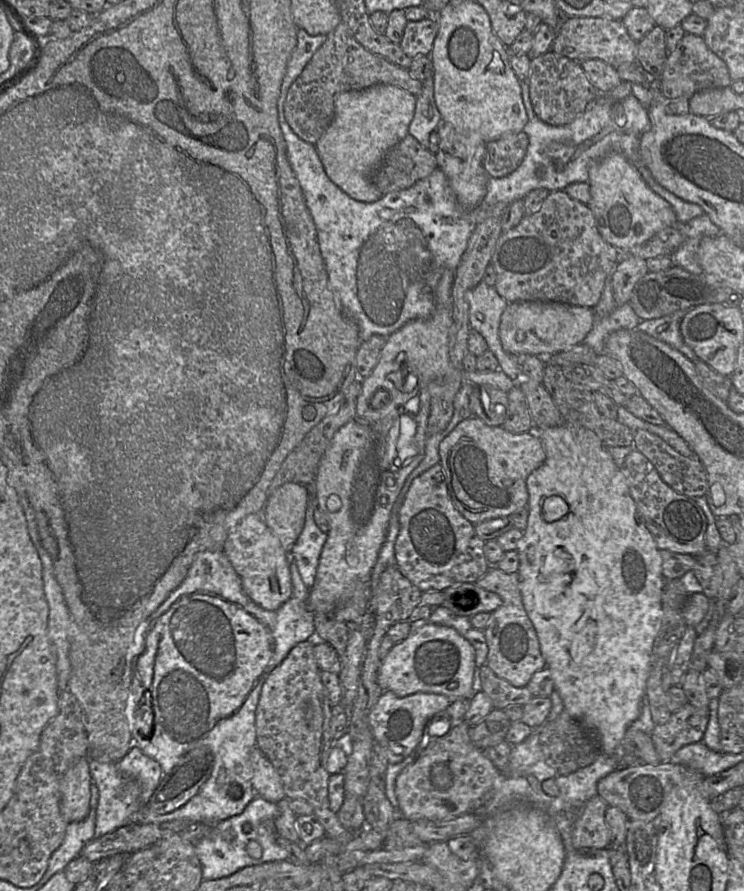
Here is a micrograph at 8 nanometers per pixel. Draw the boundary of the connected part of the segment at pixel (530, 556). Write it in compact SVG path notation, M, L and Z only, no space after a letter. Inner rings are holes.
M563 423L554 427L537 428L536 436L543 443L546 459L526 479L529 495L527 504L528 519L523 536L519 540L516 549L519 556L519 568L516 574L522 595L522 604L536 631L541 654L546 662L546 667L552 673L554 690L559 693L564 704L564 710L571 717L578 720L595 737L601 753L609 756L623 755L621 742L627 729L641 715L643 700L646 695L646 682L650 672L652 648L663 619L662 592L666 579L662 575L660 550L630 495L625 475L615 464L612 456L606 450L606 446L593 431L582 426ZM549 496L560 496L569 507L569 512L566 516L551 523L546 522L542 514L543 502ZM584 610L589 610L589 619L581 631L574 632L572 627L579 620Z

